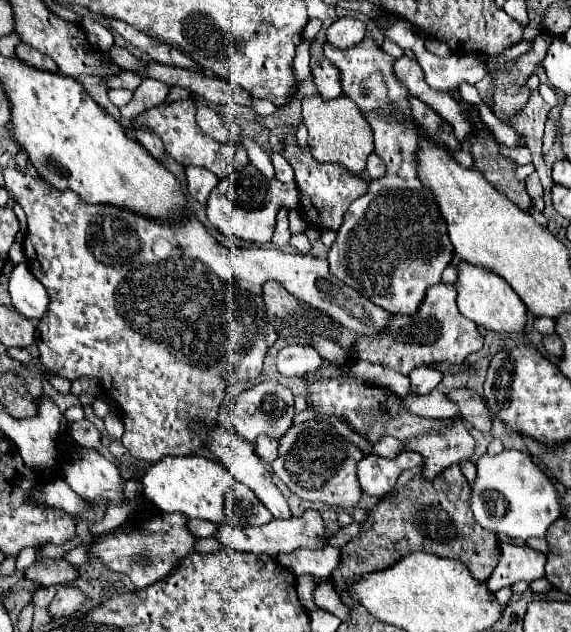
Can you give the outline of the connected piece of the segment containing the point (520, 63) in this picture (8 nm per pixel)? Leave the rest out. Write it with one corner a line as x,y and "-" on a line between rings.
539,33
533,39
531,49
527,53
523,53
517,59
517,63
509,65
505,71
499,71
497,77
493,79
493,83
495,83
495,95
493,95
495,115
499,119
513,117
519,109
525,107
529,93
531,93
525,83
535,73
535,69
543,63
543,57
545,57
551,41
553,41
553,37
549,37
549,33

